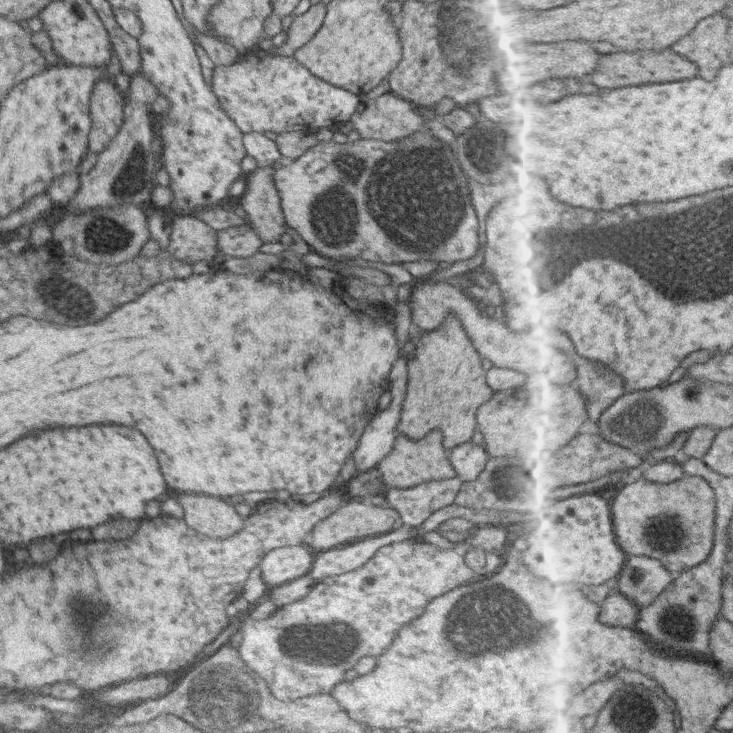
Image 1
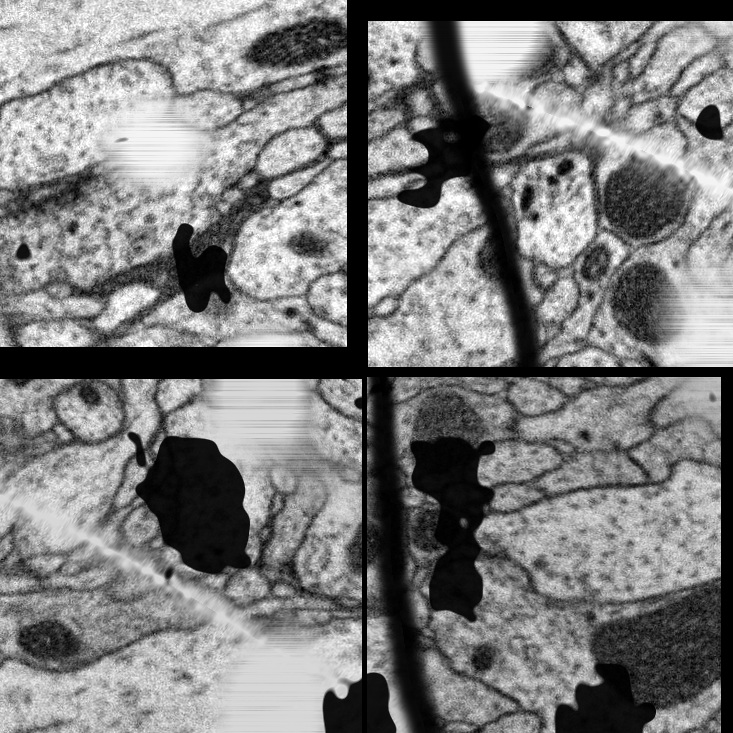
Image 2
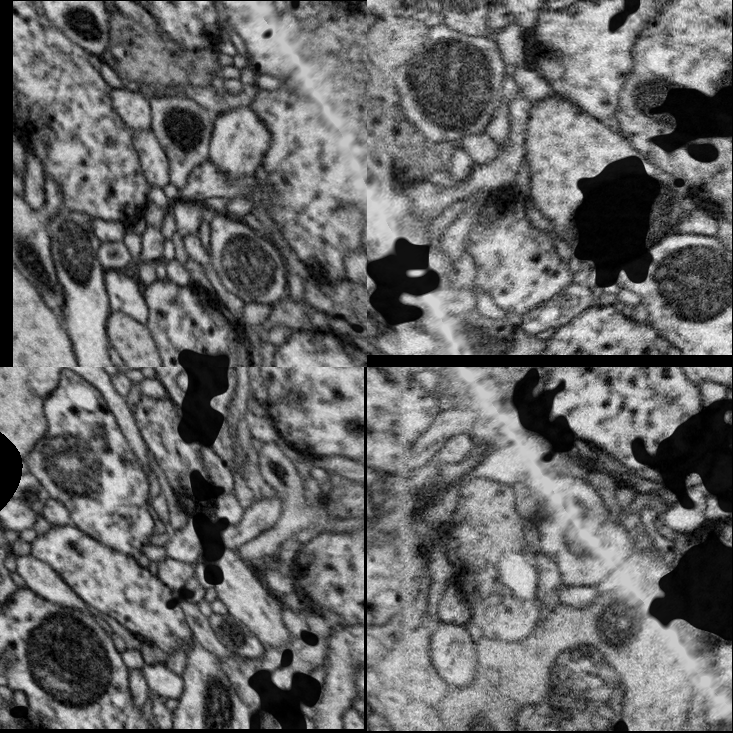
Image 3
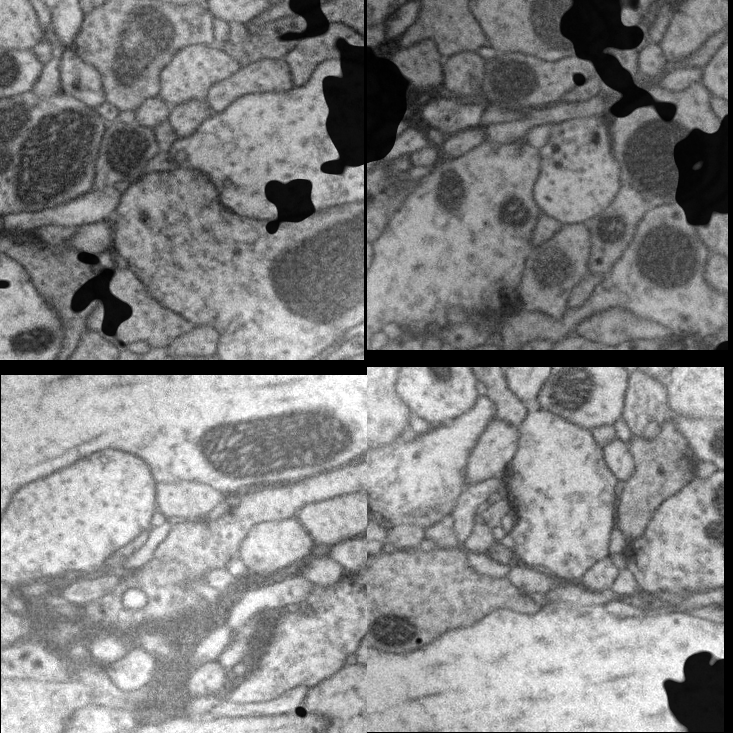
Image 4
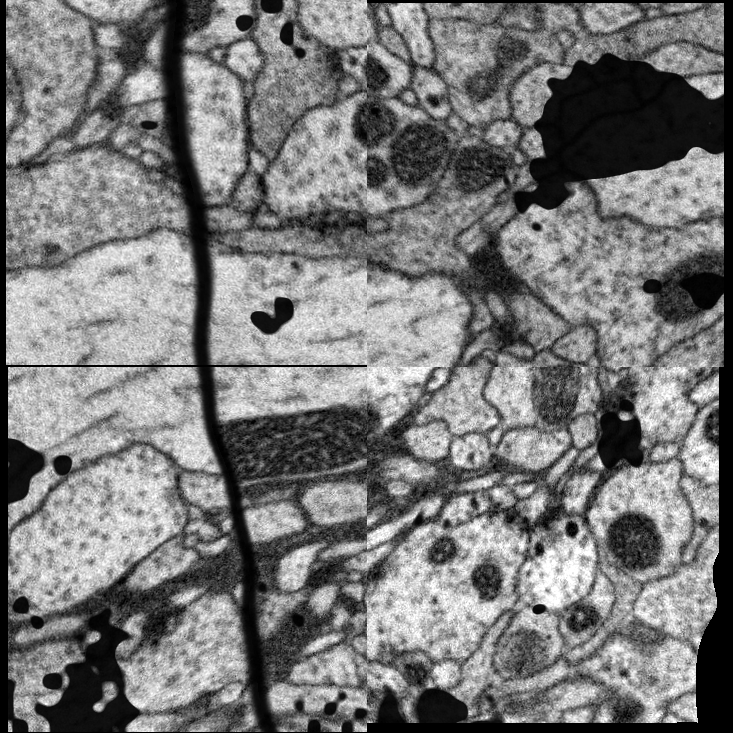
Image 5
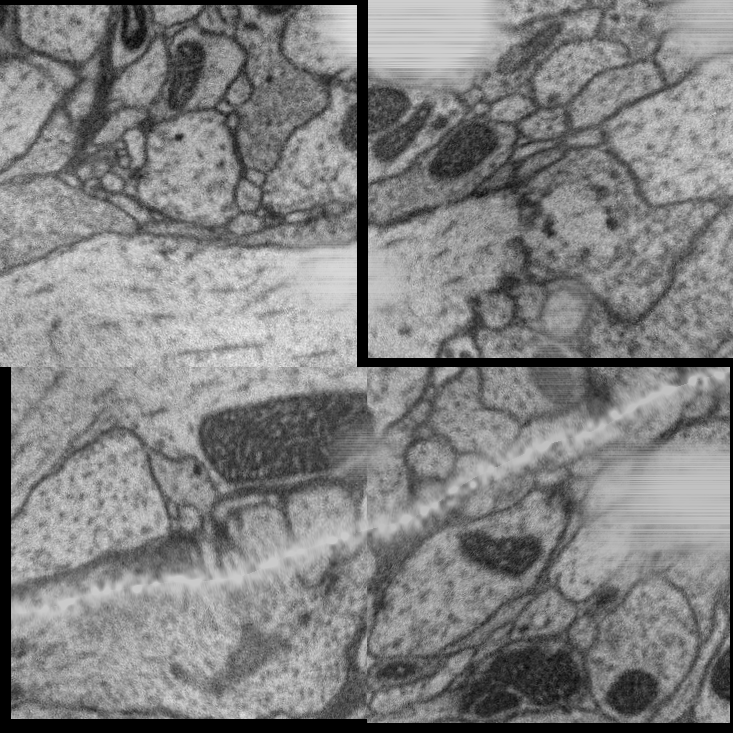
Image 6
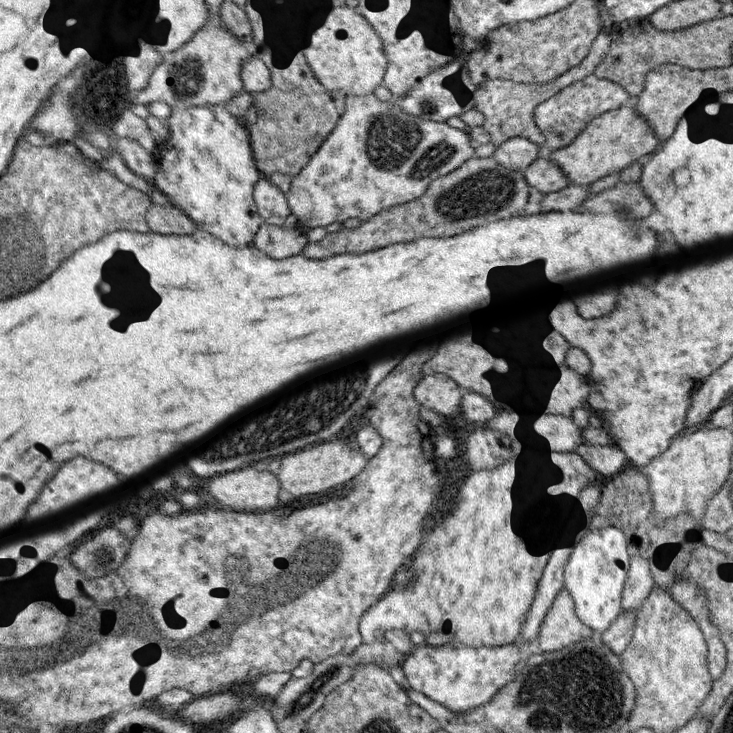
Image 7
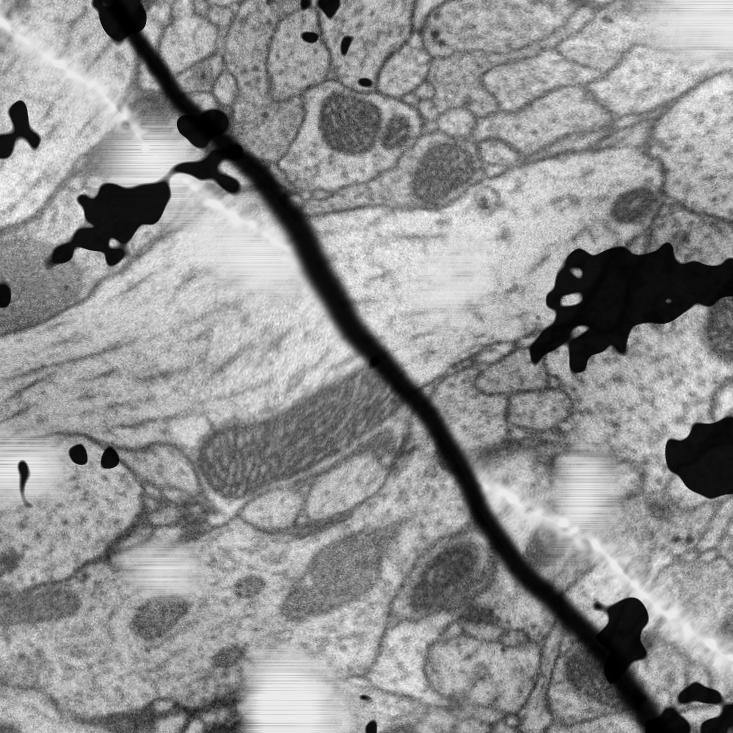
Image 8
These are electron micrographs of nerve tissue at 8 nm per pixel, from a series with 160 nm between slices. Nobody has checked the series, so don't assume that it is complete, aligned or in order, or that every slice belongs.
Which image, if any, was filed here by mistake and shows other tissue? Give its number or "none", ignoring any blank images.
3

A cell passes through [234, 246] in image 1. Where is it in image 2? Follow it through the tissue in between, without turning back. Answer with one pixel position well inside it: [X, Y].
[248, 586]

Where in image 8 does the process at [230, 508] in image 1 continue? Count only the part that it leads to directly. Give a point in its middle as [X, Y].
[164, 467]

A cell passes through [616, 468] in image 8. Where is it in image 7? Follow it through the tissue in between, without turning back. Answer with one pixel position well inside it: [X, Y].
[603, 462]

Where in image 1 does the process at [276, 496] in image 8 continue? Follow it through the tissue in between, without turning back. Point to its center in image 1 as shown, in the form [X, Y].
[288, 564]

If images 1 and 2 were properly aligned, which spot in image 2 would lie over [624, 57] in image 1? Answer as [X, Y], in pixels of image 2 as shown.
[588, 459]

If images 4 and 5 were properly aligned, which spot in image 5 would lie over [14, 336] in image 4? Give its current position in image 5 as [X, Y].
[392, 355]

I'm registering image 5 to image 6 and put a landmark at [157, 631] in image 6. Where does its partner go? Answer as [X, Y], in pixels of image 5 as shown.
[162, 641]

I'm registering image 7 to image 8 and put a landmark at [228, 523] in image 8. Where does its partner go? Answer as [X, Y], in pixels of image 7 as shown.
[204, 490]

